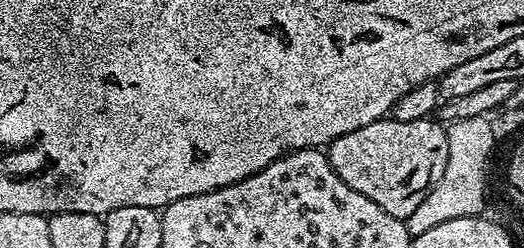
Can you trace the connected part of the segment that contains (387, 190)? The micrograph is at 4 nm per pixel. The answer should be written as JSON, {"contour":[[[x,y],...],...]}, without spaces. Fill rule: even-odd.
{"contour":[[[430,117],[415,121],[373,121],[368,127],[356,127],[356,131],[348,131],[348,135],[329,142],[330,166],[352,191],[360,191],[360,195],[372,199],[388,215],[405,219],[444,174],[449,149],[446,131],[447,126],[441,120]]]}

